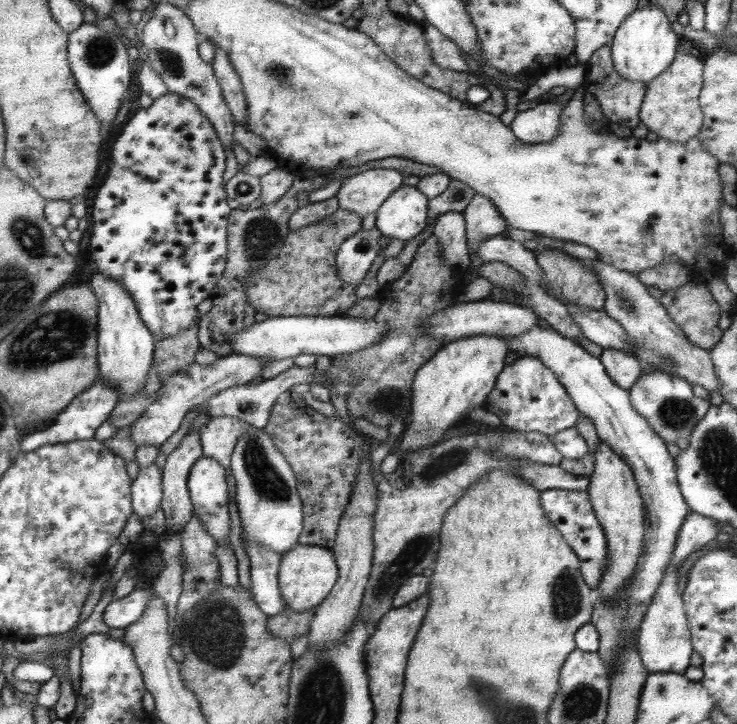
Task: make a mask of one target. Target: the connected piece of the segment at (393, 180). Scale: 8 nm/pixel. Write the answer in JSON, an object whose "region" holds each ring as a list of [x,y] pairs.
{"region":[[[371,167],[351,174],[351,176],[342,179],[339,189],[334,194],[335,199],[338,201],[338,209],[346,210],[346,212],[355,212],[360,214],[360,217],[373,214],[386,203],[395,188],[402,186],[401,180],[403,180],[403,175],[393,169]]]}

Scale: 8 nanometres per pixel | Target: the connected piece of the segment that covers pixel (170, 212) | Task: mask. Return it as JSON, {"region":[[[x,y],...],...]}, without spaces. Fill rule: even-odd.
{"region":[[[165,93],[146,108],[134,108],[133,116],[123,126],[121,133],[111,146],[111,165],[105,181],[97,189],[91,204],[91,238],[89,238],[89,252],[95,265],[97,274],[102,274],[114,282],[118,282],[134,300],[135,308],[138,309],[139,317],[146,324],[151,335],[161,333],[164,338],[170,338],[177,332],[191,327],[191,320],[197,318],[195,304],[201,300],[212,296],[211,289],[217,283],[217,278],[221,276],[225,267],[227,254],[226,229],[228,226],[229,206],[225,204],[225,192],[221,184],[221,174],[223,174],[223,162],[225,162],[225,152],[223,152],[222,142],[219,142],[217,133],[213,125],[203,112],[196,108],[189,98],[181,97],[175,93]]]}

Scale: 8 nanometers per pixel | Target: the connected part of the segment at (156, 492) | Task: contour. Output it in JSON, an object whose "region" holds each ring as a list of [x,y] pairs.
{"region":[[[154,462],[137,471],[137,477],[131,484],[131,496],[131,507],[140,518],[159,508],[162,497],[161,469]]]}

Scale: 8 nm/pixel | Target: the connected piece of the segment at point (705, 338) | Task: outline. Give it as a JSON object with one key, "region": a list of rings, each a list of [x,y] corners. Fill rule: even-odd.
{"region":[[[693,279],[683,286],[663,292],[659,300],[669,318],[679,326],[690,344],[709,352],[719,343],[721,330],[717,328],[717,320],[721,316],[721,310],[704,284]]]}

